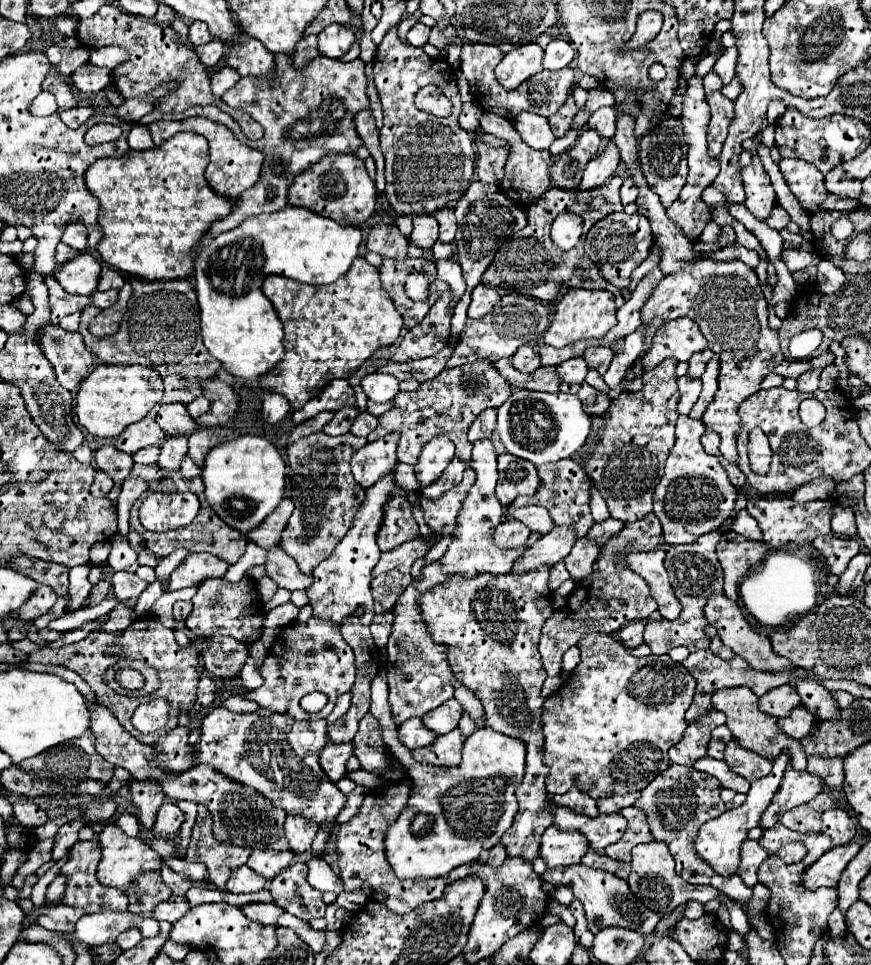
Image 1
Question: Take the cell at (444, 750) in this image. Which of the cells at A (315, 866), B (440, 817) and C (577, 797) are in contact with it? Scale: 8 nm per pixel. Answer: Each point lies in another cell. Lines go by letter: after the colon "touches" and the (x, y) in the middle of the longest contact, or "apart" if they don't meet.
A: apart
B: touches (445, 766)
C: apart

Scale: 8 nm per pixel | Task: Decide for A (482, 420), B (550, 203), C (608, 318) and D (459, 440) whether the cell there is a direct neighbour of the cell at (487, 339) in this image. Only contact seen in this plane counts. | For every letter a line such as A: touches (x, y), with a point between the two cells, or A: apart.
A: apart
B: touches (530, 297)
C: touches (546, 328)
D: touches (471, 362)

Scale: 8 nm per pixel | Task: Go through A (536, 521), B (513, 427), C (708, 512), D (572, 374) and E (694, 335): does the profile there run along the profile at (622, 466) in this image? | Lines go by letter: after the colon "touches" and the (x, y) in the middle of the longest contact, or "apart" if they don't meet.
A: apart
B: touches (590, 427)
C: touches (664, 464)
D: apart
E: touches (660, 362)

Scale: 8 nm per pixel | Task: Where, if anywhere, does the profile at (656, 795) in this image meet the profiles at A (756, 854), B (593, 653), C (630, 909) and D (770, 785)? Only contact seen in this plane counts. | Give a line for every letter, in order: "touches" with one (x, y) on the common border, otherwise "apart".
A: touches (743, 881)
B: touches (655, 777)
C: apart
D: touches (702, 857)

